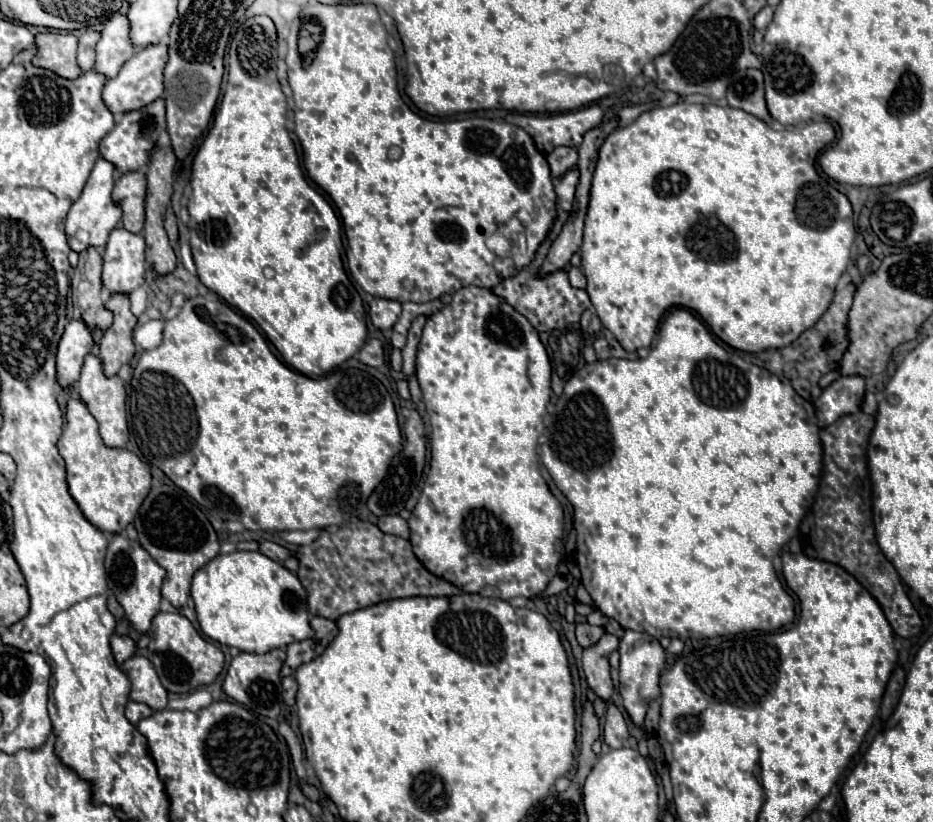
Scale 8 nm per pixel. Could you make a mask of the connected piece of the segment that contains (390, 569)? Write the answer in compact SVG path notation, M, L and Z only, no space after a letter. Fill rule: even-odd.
M368 521L348 523L338 531L322 531L312 545L302 545L294 557L308 569L312 579L308 587L308 609L312 615L320 615L336 621L338 617L376 605L384 599L400 597L452 597L458 595L458 587L432 575L412 553L410 541L386 535Z

